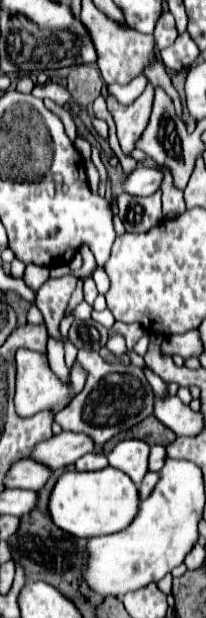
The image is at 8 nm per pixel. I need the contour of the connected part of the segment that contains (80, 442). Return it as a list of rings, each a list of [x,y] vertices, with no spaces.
[[[63,431],[59,435],[53,435],[53,439],[45,439],[37,443],[37,447],[33,447],[33,451],[29,451],[25,459],[33,459],[55,471],[55,469],[71,467],[79,457],[93,451],[97,449],[87,435]]]

